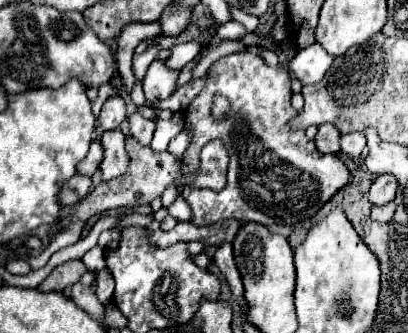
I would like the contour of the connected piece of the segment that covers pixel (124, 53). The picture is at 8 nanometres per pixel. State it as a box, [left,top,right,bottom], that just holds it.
[116,22,162,90]

